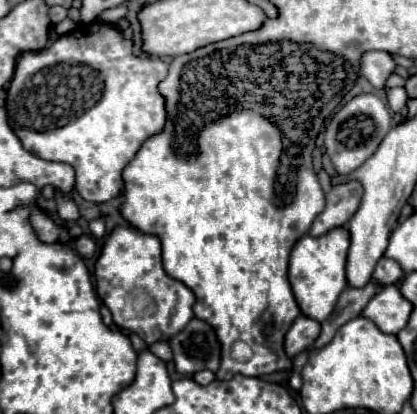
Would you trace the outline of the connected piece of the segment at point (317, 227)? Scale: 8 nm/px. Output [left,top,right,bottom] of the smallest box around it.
[310,181,362,237]

